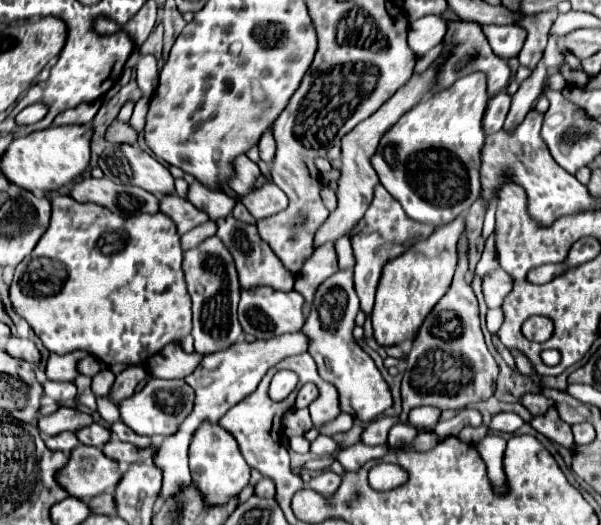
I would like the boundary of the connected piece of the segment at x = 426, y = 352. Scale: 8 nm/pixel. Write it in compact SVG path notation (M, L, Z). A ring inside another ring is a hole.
M466 238L460 240L458 252L460 252L460 260L458 260L454 280L448 292L436 304L436 308L432 308L432 312L426 316L424 324L420 326L420 332L416 334L412 342L412 350L408 354L408 366L402 378L402 420L406 420L408 412L418 406L434 406L440 410L464 408L472 402L488 400L494 394L498 366L484 344L480 318L478 318L478 302L466 280L466 274L468 274ZM434 356L446 356L446 358L440 358L440 360L446 360L442 362L444 368L438 366L438 370L434 370L436 368ZM440 372L472 372L472 380L468 380L466 384L460 384L458 392L454 396L448 396L440 388Z

